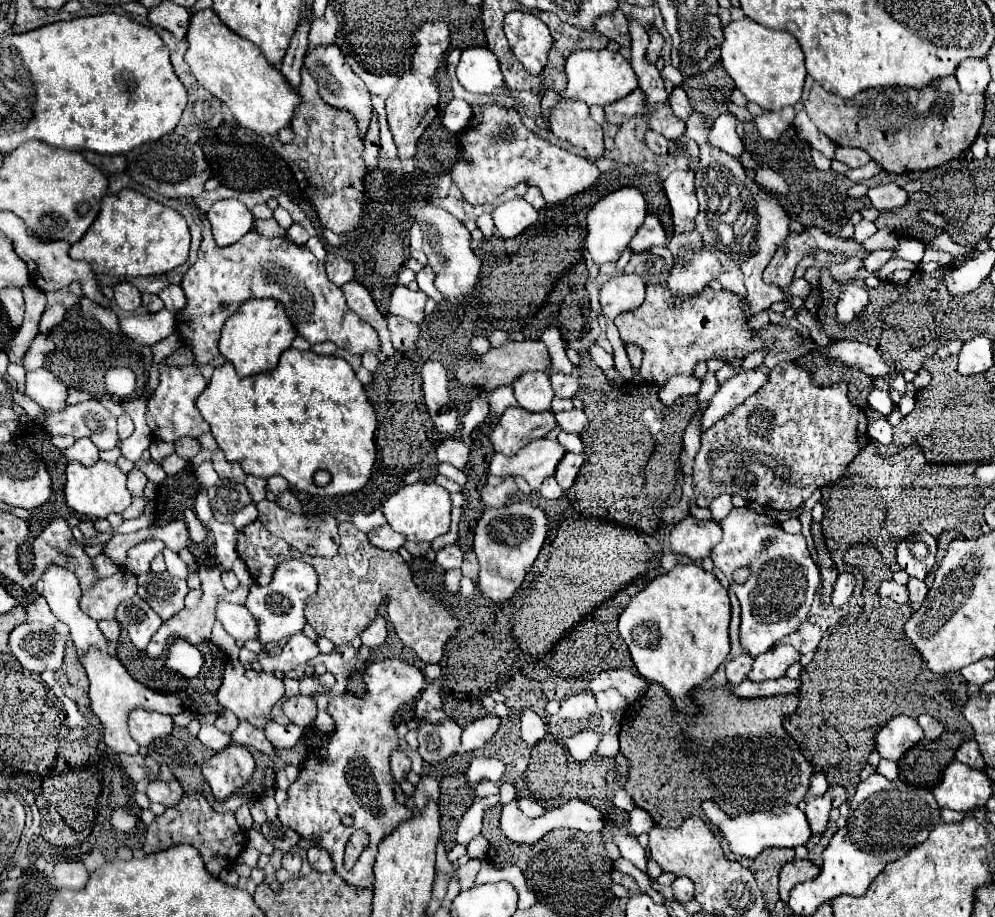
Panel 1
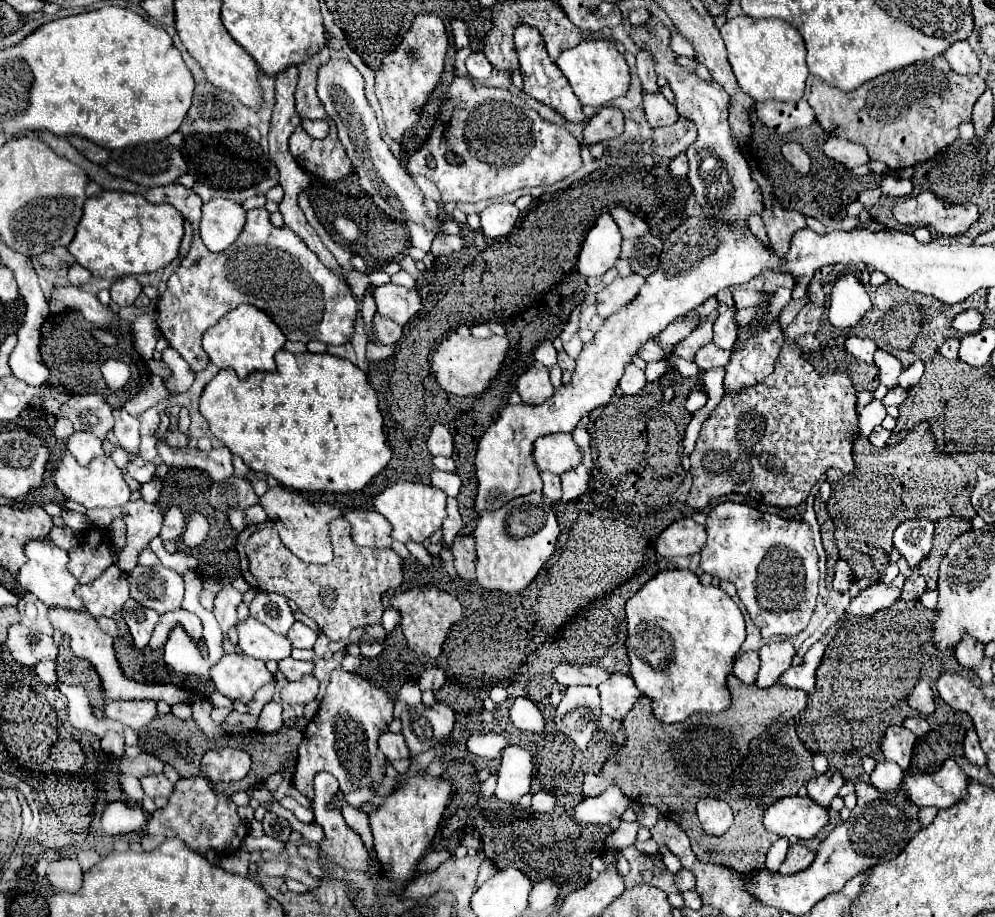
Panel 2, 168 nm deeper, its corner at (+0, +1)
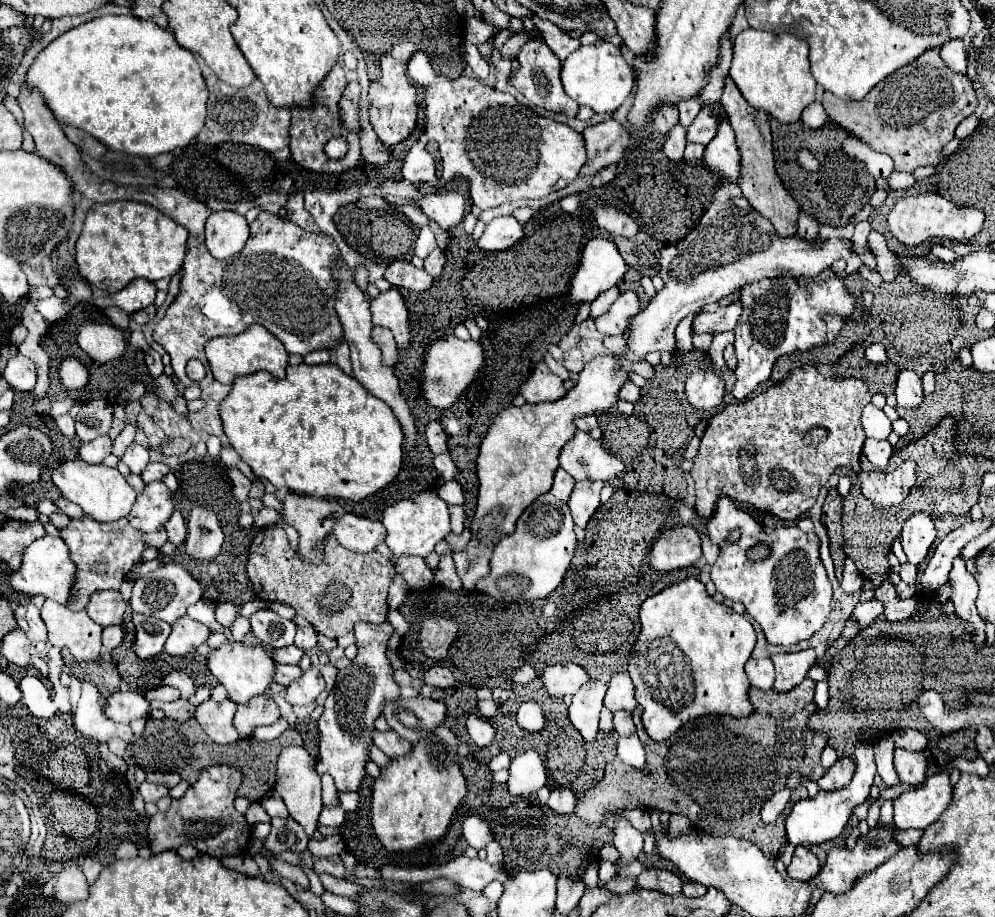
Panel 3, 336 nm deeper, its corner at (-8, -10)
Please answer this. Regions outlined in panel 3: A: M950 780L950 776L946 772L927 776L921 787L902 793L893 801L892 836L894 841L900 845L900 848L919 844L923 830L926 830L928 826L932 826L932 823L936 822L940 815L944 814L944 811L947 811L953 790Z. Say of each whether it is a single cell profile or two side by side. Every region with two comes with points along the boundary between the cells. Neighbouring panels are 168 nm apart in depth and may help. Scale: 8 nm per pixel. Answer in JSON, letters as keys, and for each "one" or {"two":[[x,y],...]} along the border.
{"A":{"two":[[893,826],[899,829],[914,827],[922,830]]}}

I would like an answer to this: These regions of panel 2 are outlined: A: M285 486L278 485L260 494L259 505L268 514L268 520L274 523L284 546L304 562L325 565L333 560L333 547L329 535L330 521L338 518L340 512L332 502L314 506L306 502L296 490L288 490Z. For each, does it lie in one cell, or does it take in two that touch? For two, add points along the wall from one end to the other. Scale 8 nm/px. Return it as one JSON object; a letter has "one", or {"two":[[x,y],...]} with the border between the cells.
{"A":"one"}

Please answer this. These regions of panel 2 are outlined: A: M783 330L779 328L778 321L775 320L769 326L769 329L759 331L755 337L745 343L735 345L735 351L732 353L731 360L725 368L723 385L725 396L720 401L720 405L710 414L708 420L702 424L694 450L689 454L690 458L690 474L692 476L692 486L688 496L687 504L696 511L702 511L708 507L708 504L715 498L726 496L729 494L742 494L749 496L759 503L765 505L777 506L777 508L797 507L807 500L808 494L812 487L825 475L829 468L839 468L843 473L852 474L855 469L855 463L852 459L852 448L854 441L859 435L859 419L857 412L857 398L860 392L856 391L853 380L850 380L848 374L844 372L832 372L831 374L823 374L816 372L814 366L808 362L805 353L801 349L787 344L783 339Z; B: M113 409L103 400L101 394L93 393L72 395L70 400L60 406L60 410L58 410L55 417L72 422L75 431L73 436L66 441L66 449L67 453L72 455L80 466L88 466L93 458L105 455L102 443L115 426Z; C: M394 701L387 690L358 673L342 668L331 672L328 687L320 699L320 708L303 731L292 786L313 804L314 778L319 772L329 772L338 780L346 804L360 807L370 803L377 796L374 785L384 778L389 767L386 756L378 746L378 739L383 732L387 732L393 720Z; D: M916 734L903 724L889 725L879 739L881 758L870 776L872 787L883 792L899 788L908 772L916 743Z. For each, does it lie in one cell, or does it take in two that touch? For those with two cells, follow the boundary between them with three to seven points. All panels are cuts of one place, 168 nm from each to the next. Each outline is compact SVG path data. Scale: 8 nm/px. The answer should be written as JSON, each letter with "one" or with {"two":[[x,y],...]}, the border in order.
{"A":{"two":[[785,343],[779,349],[773,370],[769,375],[743,390],[725,393]]},"B":{"two":[[74,431],[89,431],[102,441]]},"C":"one","D":{"two":[[881,758],[891,760],[906,772]]}}

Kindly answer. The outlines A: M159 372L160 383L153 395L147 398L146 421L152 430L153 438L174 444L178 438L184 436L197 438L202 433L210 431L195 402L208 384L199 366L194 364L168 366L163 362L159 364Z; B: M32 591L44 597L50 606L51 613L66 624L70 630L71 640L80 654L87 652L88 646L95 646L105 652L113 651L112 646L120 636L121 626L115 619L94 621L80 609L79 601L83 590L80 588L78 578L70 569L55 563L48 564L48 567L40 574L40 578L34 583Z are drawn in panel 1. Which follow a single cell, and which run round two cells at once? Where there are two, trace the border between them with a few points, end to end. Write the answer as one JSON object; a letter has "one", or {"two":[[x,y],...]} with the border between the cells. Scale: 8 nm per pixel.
{"A":"one","B":{"two":[[98,622],[96,625],[99,630],[112,645]]}}

